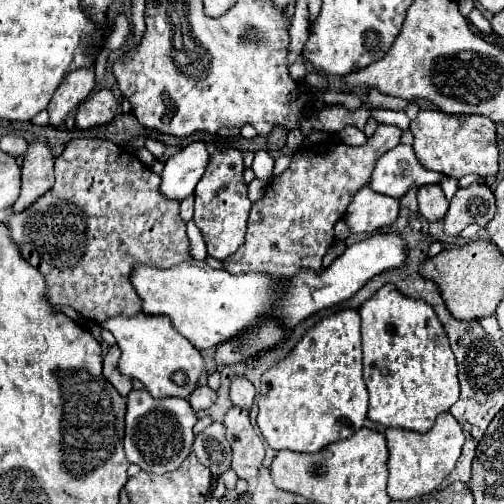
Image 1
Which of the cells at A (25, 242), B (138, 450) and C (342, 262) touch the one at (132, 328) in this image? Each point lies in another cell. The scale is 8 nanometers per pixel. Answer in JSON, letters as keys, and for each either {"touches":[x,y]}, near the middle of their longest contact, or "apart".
{"A":{"touches":[120,314]},"B":{"touches":[163,397]},"C":{"touches":[174,327]}}

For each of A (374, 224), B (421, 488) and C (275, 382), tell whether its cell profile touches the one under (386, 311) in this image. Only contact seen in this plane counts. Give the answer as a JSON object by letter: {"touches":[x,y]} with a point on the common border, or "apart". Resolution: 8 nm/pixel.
{"A":"apart","B":{"touches":[418,431]},"C":{"touches":[361,363]}}

